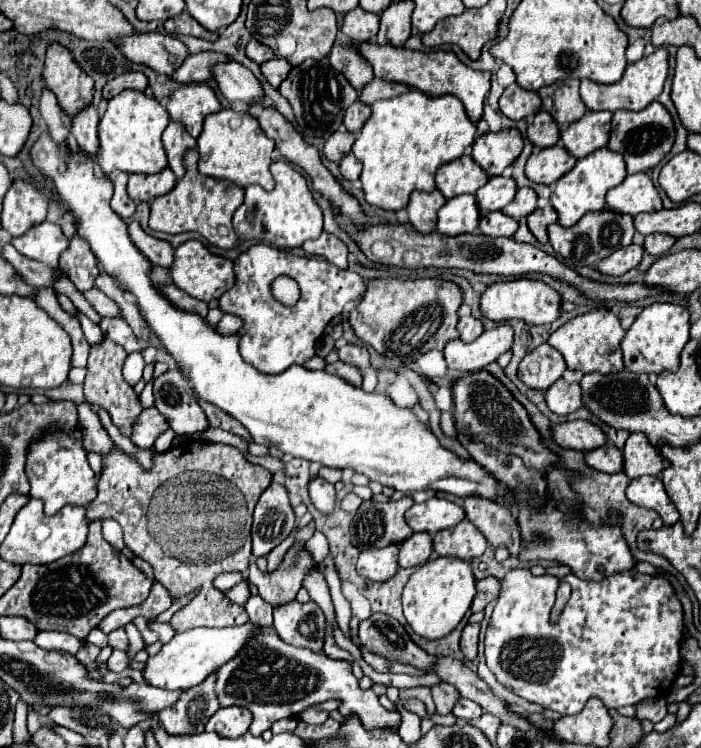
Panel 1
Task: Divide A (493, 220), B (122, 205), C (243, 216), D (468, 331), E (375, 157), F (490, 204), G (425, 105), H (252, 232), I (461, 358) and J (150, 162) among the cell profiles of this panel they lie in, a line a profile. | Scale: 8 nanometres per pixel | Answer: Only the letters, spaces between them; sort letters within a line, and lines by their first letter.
A
B
C H
D
E G
F
I
J

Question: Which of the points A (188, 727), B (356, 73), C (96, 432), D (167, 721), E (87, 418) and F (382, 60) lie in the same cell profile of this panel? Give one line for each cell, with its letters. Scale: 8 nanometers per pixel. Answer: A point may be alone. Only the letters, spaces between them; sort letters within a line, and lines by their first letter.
A D
B
C E
F

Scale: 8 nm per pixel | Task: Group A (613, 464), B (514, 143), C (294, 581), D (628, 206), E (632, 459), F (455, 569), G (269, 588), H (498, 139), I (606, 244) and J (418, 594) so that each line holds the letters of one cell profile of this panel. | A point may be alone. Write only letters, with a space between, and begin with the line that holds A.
A
B H
C G
D
E
F J
I

